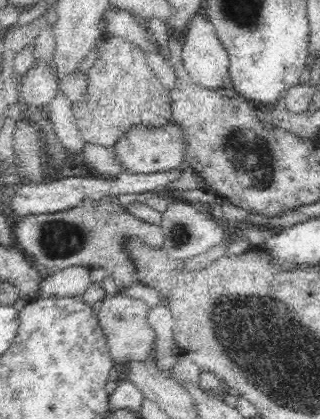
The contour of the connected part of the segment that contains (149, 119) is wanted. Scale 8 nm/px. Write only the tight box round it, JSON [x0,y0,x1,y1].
[71,35,172,148]

